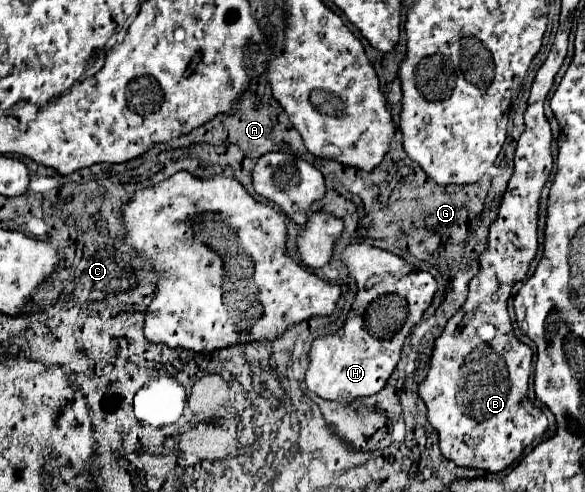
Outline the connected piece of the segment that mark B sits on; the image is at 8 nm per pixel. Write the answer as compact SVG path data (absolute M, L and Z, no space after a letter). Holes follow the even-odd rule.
M561 23L559 27L561 33L555 35L551 53L543 67L539 69L535 83L531 87L529 95L529 107L525 111L525 131L517 141L517 151L515 151L515 173L507 185L507 191L503 195L501 207L499 207L499 217L491 225L489 231L489 247L485 253L481 253L479 263L481 271L475 275L469 283L469 297L467 303L449 319L443 335L435 341L433 357L431 357L431 367L427 373L427 379L419 385L419 397L427 405L427 419L429 423L439 431L439 447L441 453L453 461L459 467L473 467L473 469L483 469L487 473L497 473L509 467L523 451L525 447L531 445L533 439L541 437L545 427L539 423L527 409L523 407L523 397L527 395L529 387L529 375L531 375L531 357L533 351L529 345L521 343L511 327L511 319L507 313L507 299L511 295L511 289L517 281L527 277L527 271L537 255L539 241L537 241L537 217L539 217L539 199L545 183L549 181L551 169L553 169L553 157L551 157L551 125L545 117L543 103L551 91L551 83L557 75L557 71L563 65L563 59L567 55L567 43L569 43L569 27ZM483 325L493 325L495 331L489 339L481 337L479 329Z

